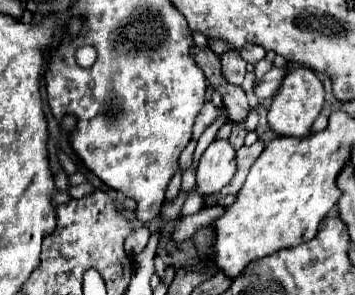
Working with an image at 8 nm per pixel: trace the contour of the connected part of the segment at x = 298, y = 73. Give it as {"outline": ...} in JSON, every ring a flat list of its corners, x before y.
{"outline":[[299,66,291,70,285,76,283,86,273,96,273,104,269,108,271,130,277,132,279,136,307,136,313,120,317,118,317,114,323,108,323,98,325,98,325,88,311,68]]}

